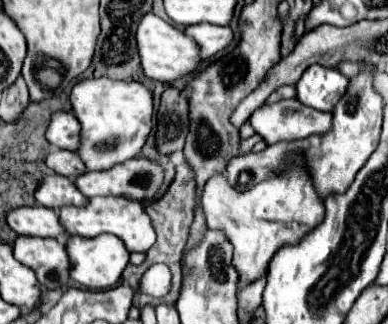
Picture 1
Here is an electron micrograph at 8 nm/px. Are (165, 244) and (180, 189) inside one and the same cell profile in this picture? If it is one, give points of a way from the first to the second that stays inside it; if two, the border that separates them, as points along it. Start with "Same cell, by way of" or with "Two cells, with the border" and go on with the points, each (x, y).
Same cell, by way of (162, 241)

